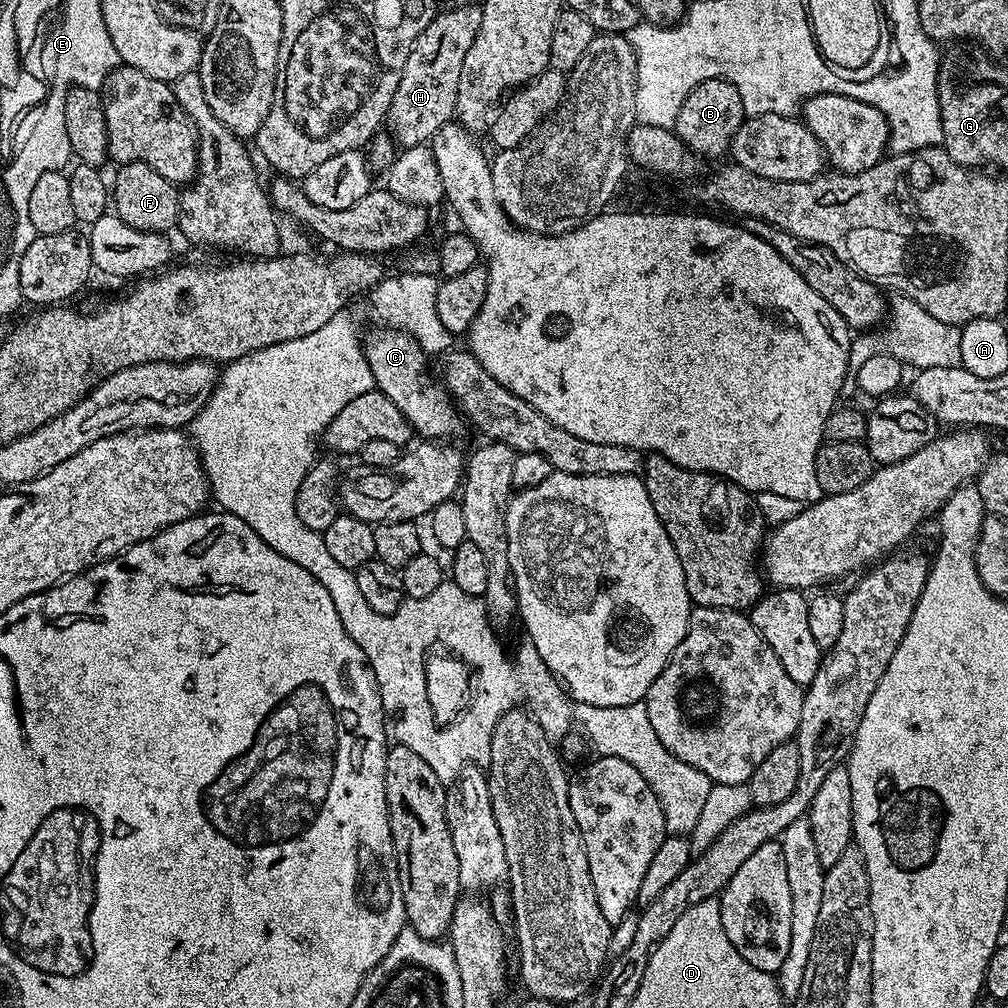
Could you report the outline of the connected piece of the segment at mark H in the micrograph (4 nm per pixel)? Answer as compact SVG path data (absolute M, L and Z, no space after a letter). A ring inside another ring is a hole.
M460 4L457 8L437 11L436 17L418 34L414 46L410 50L410 58L406 58L406 66L402 66L398 78L398 90L394 90L394 102L388 111L387 123L396 124L394 140L401 149L419 144L428 144L436 132L444 124L449 123L456 115L458 102L458 82L462 78L462 62L466 62L466 54L470 54L470 46L474 46L474 38L478 34L478 26L482 26L482 14L477 5Z

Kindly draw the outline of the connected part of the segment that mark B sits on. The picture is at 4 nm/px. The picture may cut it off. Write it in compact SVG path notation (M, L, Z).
M710 78L690 94L686 94L686 102L682 102L682 110L678 110L678 118L674 125L676 137L701 158L720 156L732 147L732 136L745 122L742 94L728 80Z

